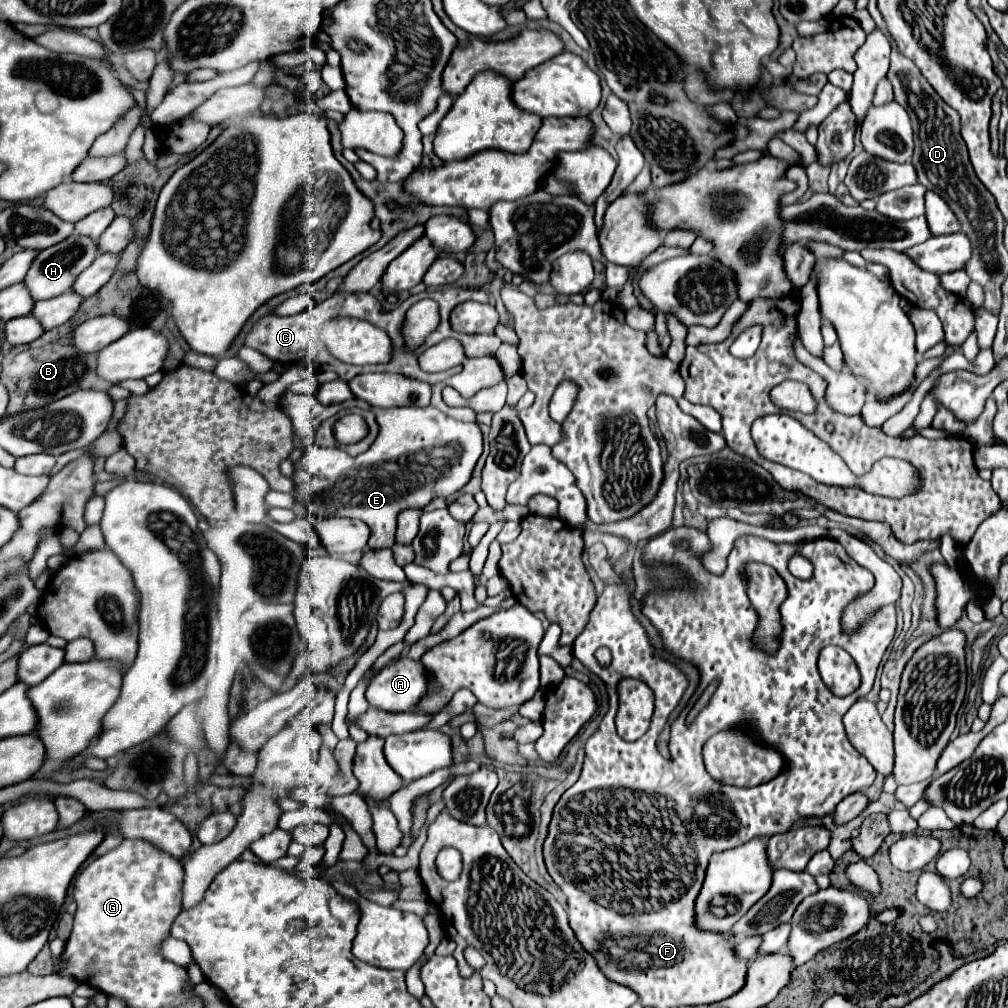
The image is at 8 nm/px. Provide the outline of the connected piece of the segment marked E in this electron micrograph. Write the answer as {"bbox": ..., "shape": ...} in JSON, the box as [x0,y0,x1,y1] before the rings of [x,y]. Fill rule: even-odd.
{"bbox":[293,408,483,548],"shape":[[[371,408],[379,422],[379,436],[371,444],[371,448],[359,456],[349,456],[339,448],[307,448],[303,458],[295,464],[293,482],[295,482],[295,504],[301,508],[301,516],[305,518],[359,518],[371,528],[369,548],[391,548],[395,544],[395,522],[397,514],[405,508],[427,506],[435,496],[451,498],[457,490],[461,490],[475,468],[483,452],[481,430],[477,424],[459,422],[455,418],[445,416],[437,408]]]}

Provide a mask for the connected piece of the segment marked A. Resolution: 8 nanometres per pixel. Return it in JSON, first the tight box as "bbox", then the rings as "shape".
{"bbox":[365,658,425,712],"shape":[[[401,658],[371,678],[365,696],[369,706],[385,712],[415,712],[415,704],[425,696],[425,690],[423,666]]]}

